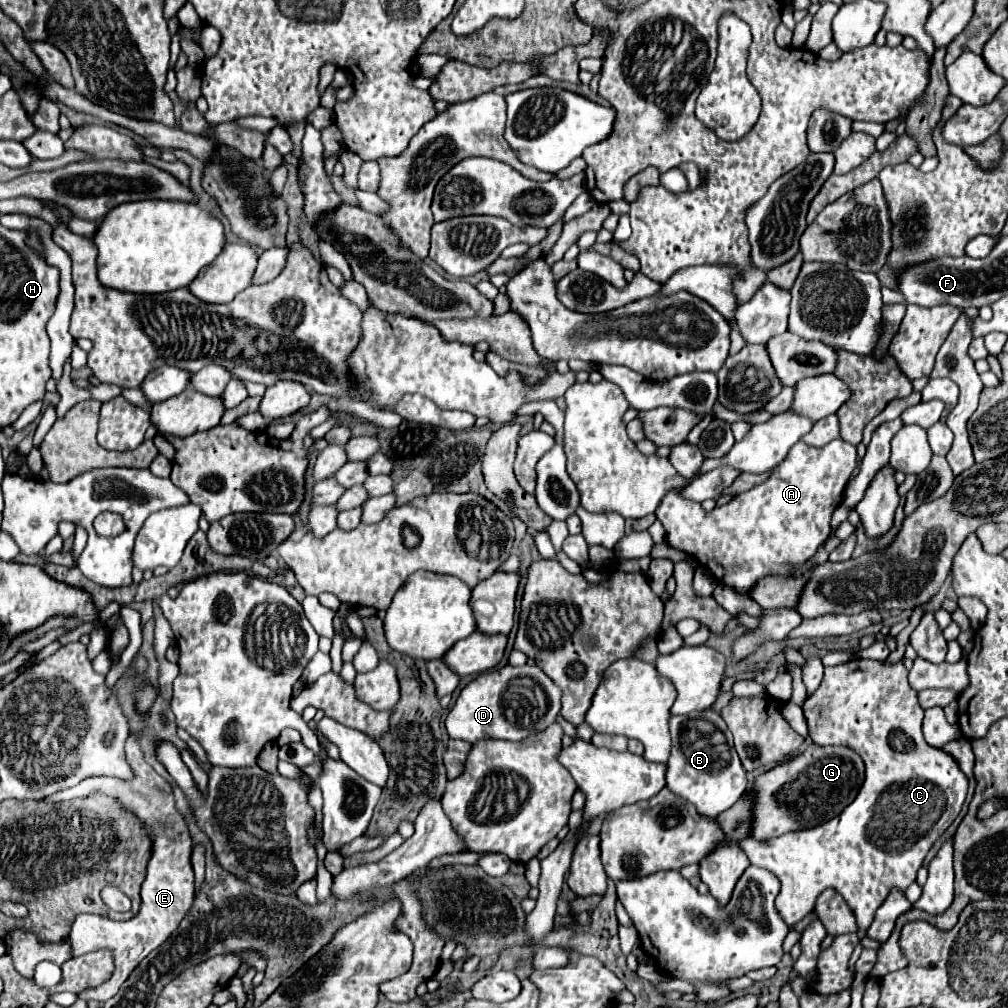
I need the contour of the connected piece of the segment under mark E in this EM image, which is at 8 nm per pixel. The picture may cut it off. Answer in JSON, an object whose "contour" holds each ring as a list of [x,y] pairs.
{"contour":[[[135,734],[127,738],[125,752],[127,752],[129,766],[135,772],[133,780],[87,778],[69,790],[63,790],[63,792],[57,792],[57,794],[45,798],[45,802],[63,802],[63,800],[69,800],[75,796],[89,796],[93,790],[101,790],[105,794],[119,798],[125,804],[125,808],[135,812],[137,818],[143,820],[145,828],[151,832],[151,838],[153,838],[153,856],[147,866],[147,878],[143,882],[143,892],[141,892],[143,904],[141,904],[139,914],[127,922],[115,922],[115,920],[103,918],[103,916],[81,914],[73,922],[69,940],[73,944],[74,957],[93,952],[93,950],[101,950],[101,948],[111,948],[115,954],[113,976],[103,986],[85,990],[81,994],[83,1000],[93,998],[93,1000],[105,1002],[105,1000],[113,998],[113,994],[117,994],[117,990],[123,986],[123,982],[129,978],[129,974],[139,966],[139,962],[143,958],[147,958],[149,952],[153,952],[157,946],[161,946],[177,930],[177,926],[181,924],[181,920],[185,918],[189,908],[193,906],[193,898],[195,898],[195,888],[193,888],[195,874],[193,874],[193,866],[191,866],[193,840],[191,840],[191,834],[189,834],[183,814],[179,814],[177,808],[173,806],[173,788],[165,778],[161,778],[157,772],[153,772],[151,766],[145,762],[143,750],[137,744]]]}

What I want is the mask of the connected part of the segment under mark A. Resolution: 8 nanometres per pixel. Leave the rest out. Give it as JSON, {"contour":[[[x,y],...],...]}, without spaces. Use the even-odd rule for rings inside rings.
{"contour":[[[833,440],[827,446],[815,448],[805,442],[797,442],[793,450],[789,450],[789,456],[781,466],[777,466],[769,480],[735,496],[725,506],[715,506],[711,512],[705,512],[699,502],[689,502],[683,498],[681,490],[669,490],[665,498],[661,500],[661,506],[657,506],[655,516],[659,516],[665,532],[667,542],[681,552],[691,554],[703,568],[707,568],[719,584],[725,584],[727,588],[739,592],[739,594],[751,594],[755,584],[765,576],[791,576],[791,572],[813,558],[813,554],[819,550],[819,546],[829,538],[831,532],[831,514],[841,504],[843,490],[847,486],[847,480],[857,464],[857,450],[847,444],[845,440]]]}

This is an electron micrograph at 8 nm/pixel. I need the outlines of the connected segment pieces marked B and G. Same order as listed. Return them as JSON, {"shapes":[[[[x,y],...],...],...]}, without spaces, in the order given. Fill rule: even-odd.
{"shapes":[[[[715,710],[691,712],[685,716],[671,718],[671,758],[669,758],[669,778],[667,788],[673,794],[691,802],[701,816],[715,818],[723,810],[731,808],[737,798],[749,786],[741,760],[733,748],[733,736]]],[[[817,744],[807,746],[805,752],[797,754],[789,762],[777,764],[769,772],[763,772],[749,786],[751,790],[757,792],[757,804],[753,808],[751,838],[769,840],[775,836],[783,836],[787,832],[819,826],[819,824],[835,818],[837,814],[843,812],[845,806],[849,806],[849,802],[853,802],[853,798],[857,796],[857,792],[863,784],[863,778],[865,778],[865,766],[863,766],[863,760],[859,758],[859,754],[855,750],[849,750],[845,746],[817,746]]]]}

